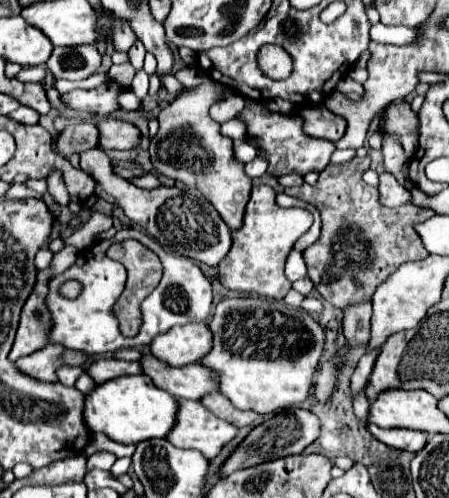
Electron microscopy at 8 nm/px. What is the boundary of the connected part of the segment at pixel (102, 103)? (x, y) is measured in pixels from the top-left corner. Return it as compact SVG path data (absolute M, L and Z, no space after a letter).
M106 80L104 84L92 88L92 90L72 90L68 94L60 96L60 102L70 106L72 110L80 112L94 112L94 116L110 116L120 108L118 94L126 88L118 82Z

